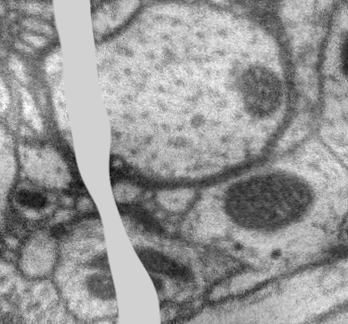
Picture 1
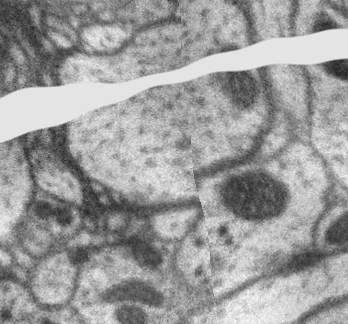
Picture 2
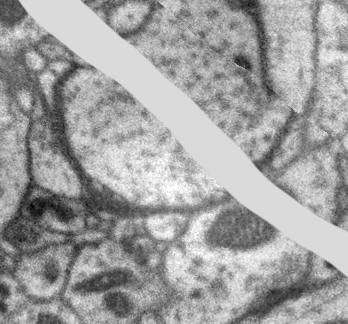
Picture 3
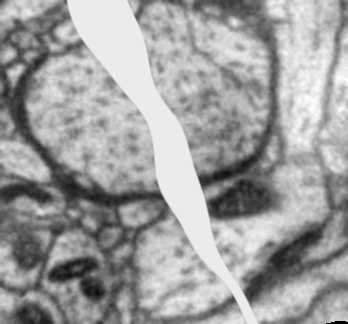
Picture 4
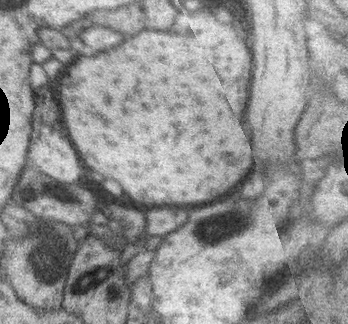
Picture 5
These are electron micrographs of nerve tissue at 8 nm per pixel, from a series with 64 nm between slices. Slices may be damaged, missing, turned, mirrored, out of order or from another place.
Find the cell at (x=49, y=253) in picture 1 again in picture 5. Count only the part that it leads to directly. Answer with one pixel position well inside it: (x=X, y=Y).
(x=39, y=269)

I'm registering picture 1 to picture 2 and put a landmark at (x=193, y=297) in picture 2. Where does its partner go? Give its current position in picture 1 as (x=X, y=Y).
(x=202, y=265)

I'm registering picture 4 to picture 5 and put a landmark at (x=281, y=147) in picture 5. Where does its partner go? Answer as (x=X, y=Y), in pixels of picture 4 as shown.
(x=305, y=160)

